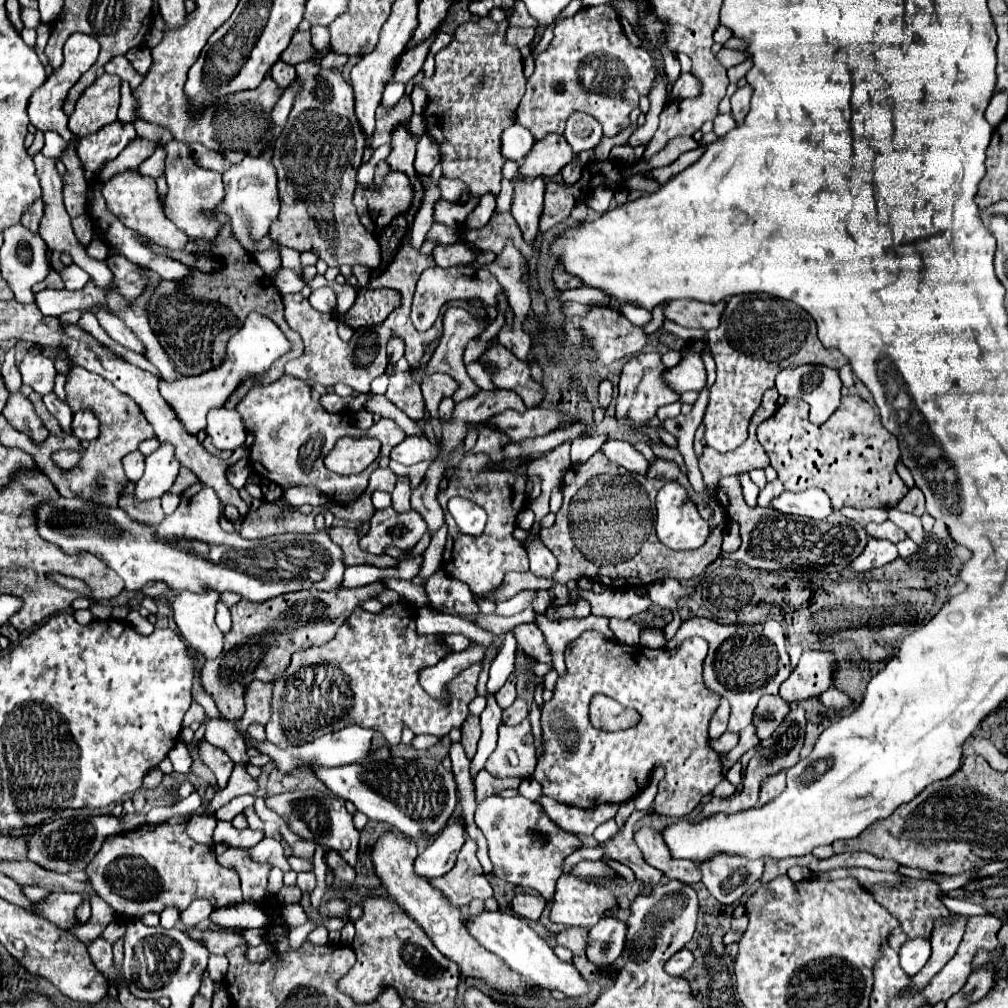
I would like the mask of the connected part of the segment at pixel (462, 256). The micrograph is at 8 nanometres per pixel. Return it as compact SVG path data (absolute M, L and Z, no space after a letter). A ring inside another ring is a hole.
M457 241L455 245L437 245L433 249L433 259L439 267L457 267L457 265L467 265L475 261L477 253L471 249L467 243Z

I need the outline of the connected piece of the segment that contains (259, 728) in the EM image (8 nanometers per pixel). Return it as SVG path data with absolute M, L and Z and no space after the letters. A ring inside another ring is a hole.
M249 725L245 745L247 745L247 747L253 747L251 741L265 741L265 727L263 727L263 725Z

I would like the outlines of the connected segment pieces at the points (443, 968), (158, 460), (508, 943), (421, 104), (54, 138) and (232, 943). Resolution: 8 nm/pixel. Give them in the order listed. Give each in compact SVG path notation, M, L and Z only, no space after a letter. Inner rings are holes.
M389 897L365 899L363 915L355 925L355 931L351 949L357 955L357 963L337 983L339 991L349 995L355 1003L367 1005L377 1001L383 989L393 987L403 1001L409 999L415 1003L437 1005L457 989L461 977L459 967L439 953L425 931Z
M161 445L145 459L145 465L147 467L143 477L135 483L135 501L151 501L163 497L179 473L179 463L173 459L171 445Z
M483 911L477 917L469 917L469 921L465 921L465 927L469 931L469 935L487 951L495 953L497 957L501 957L515 973L523 975L527 979L529 985L539 985L545 989L559 989L569 997L579 997L583 993L587 993L587 983L581 977L581 973L569 965L559 961L559 957L553 953L553 949L545 943L543 937L539 937L525 921L521 921L515 915L503 913L503 911Z
M414 87L411 94L414 113L421 113L426 105L427 95L420 87Z
M45 131L45 147L43 147L43 155L59 159L61 153L63 153L63 149L65 149L65 139L63 139L59 133L55 133L55 131Z
M179 923L179 929L187 929L191 935L195 937L203 937L207 941L207 949L211 954L225 955L227 951L235 949L235 947L245 947L247 941L243 935L239 933L231 933L231 931L223 931L223 929L211 929L211 931L201 931L197 927L185 927Z

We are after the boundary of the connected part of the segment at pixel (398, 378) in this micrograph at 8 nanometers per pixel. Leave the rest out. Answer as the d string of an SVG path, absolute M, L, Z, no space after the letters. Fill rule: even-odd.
M395 373L389 377L389 389L385 393L385 397L397 405L401 411L405 411L413 421L421 421L423 419L423 395L421 395L421 387L415 385L415 381L411 381L411 377L407 377L407 373Z

